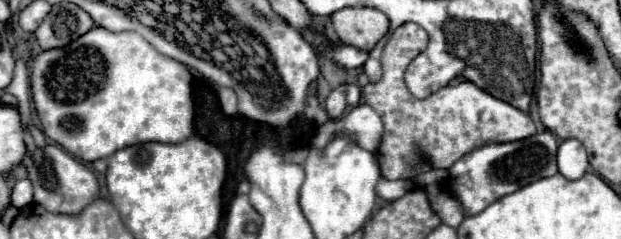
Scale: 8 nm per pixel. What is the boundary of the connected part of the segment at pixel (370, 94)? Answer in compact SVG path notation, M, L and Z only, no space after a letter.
M400 25L382 53L382 79L378 83L368 83L362 89L364 103L370 105L384 123L384 137L376 151L376 159L386 179L414 181L416 175L424 171L452 167L464 153L480 149L480 145L518 141L536 133L528 113L488 95L472 81L462 81L454 87L440 89L426 99L416 99L404 85L404 65L426 47L428 33L424 33L420 25Z

